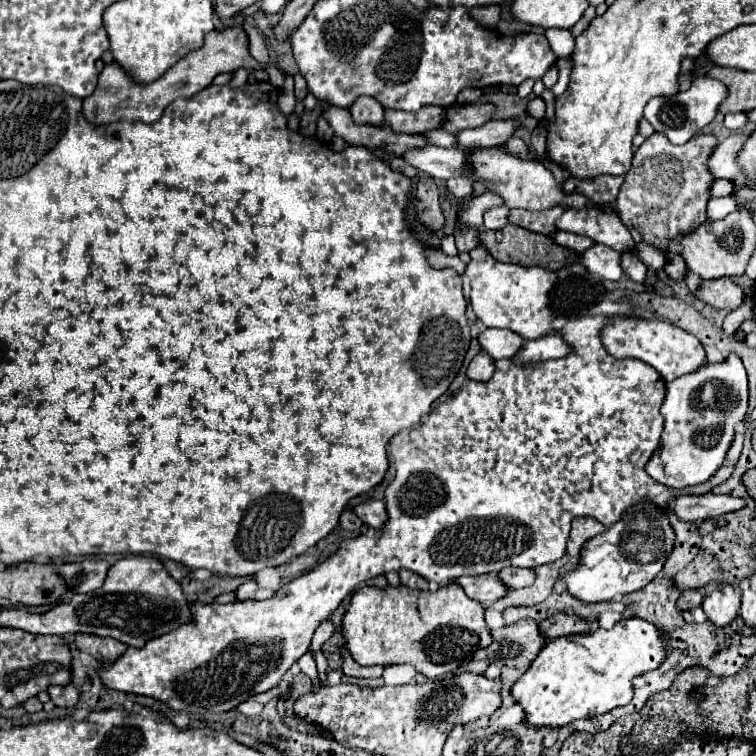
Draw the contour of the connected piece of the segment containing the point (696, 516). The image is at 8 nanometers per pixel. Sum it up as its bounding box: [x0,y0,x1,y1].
[673,495,747,521]

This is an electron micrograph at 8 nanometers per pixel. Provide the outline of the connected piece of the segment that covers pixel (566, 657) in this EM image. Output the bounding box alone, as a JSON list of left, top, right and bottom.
[511,617,667,727]

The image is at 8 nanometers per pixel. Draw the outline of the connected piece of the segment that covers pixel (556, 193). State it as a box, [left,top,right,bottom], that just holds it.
[471,147,595,211]

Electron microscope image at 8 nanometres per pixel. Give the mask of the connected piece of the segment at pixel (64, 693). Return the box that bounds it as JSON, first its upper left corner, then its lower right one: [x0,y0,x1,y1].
[47,683,79,707]

